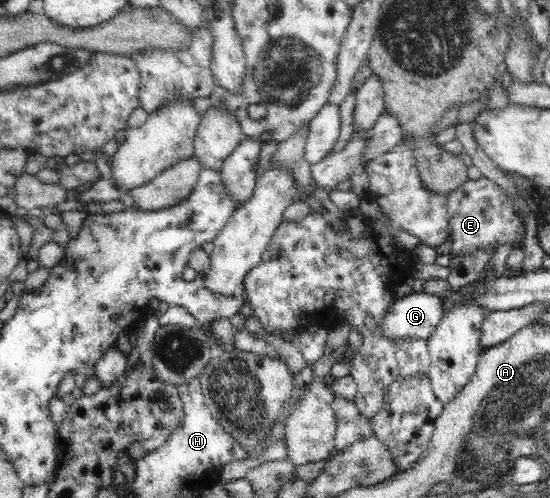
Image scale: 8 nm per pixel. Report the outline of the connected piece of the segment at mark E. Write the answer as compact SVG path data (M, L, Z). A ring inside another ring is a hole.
M485 179L467 180L462 186L448 194L447 203L447 239L452 240L453 249L449 254L451 257L461 256L468 258L475 254L478 249L487 246L498 248L506 244L511 244L515 248L525 246L524 222L518 215L518 210L514 209L511 197L507 197L501 188L493 181Z

